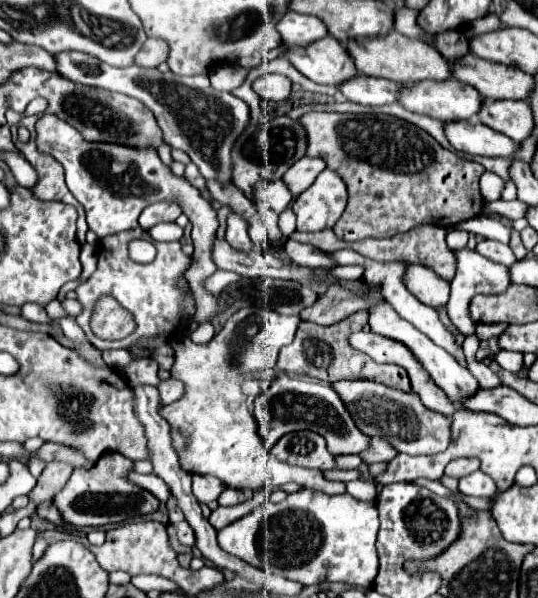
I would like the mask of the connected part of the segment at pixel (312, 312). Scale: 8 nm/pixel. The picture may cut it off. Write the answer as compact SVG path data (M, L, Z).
M332 286L322 296L318 296L318 300L312 306L304 308L300 312L300 318L308 322L316 322L320 326L328 326L338 320L344 320L348 314L356 310L364 310L364 306L368 306L364 298L352 298L348 290L340 290L340 286Z

